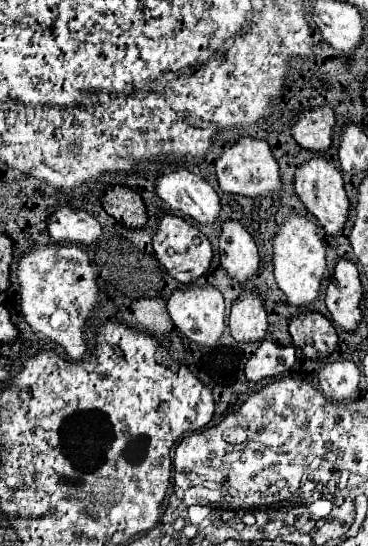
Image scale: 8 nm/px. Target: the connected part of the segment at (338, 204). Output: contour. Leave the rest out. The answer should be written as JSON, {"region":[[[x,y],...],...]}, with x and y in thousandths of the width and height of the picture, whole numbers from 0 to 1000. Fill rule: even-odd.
{"region":[[[856,288],[856,291],[823,299],[818,306],[807,306],[807,313],[796,321],[796,342],[802,342],[802,353],[818,364],[818,372],[834,379],[834,386],[861,397],[861,405],[872,408],[883,427],[916,430],[921,423],[932,423],[943,386],[948,386],[948,364],[938,357],[927,313],[910,310],[905,299],[894,299],[878,288]]]}

